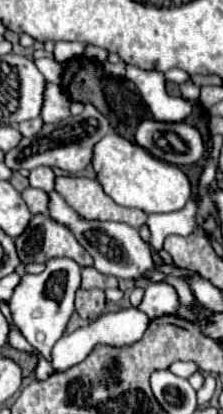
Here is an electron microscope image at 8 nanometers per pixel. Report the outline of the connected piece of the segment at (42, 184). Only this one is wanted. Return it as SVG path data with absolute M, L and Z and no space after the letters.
M40 166L40 168L34 168L32 172L30 172L30 176L28 176L28 180L30 180L30 186L32 188L40 188L40 190L44 190L44 192L50 192L52 188L54 188L54 172L52 172L52 168L46 168L46 166Z

